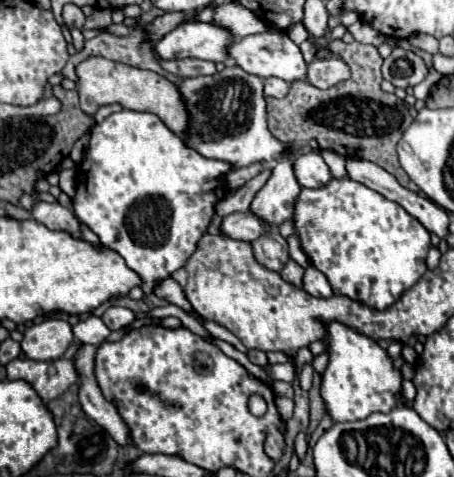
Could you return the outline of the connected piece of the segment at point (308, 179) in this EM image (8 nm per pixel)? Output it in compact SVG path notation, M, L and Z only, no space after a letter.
M317 153L295 157L293 159L293 173L295 173L301 187L311 187L311 189L325 185L331 179L331 171L329 171L327 163Z

